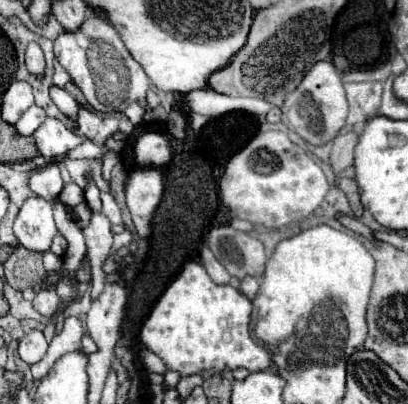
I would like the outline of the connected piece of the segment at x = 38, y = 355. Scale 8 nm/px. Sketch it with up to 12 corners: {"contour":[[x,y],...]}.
{"contour":[[33,329],[19,341],[17,353],[33,365],[43,359],[43,333]]}

